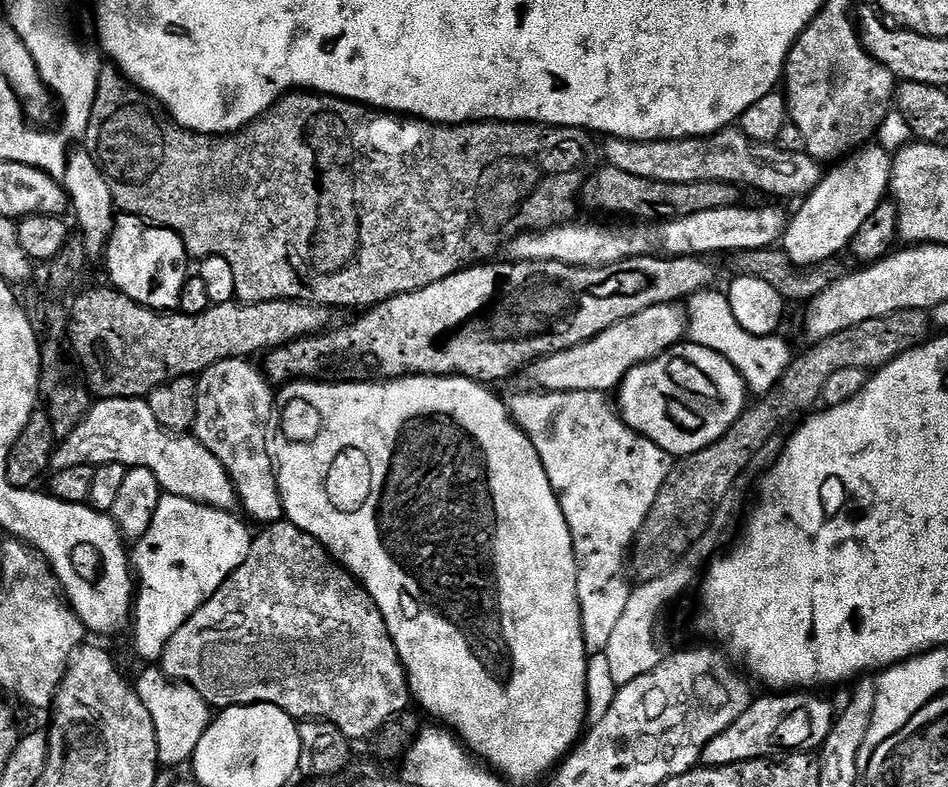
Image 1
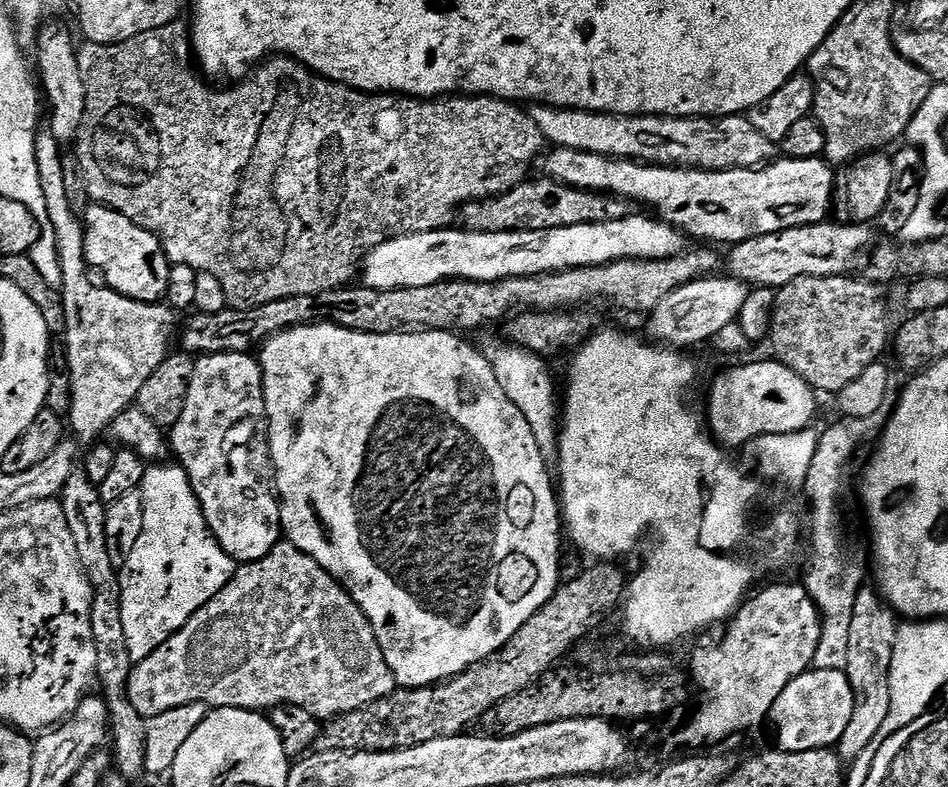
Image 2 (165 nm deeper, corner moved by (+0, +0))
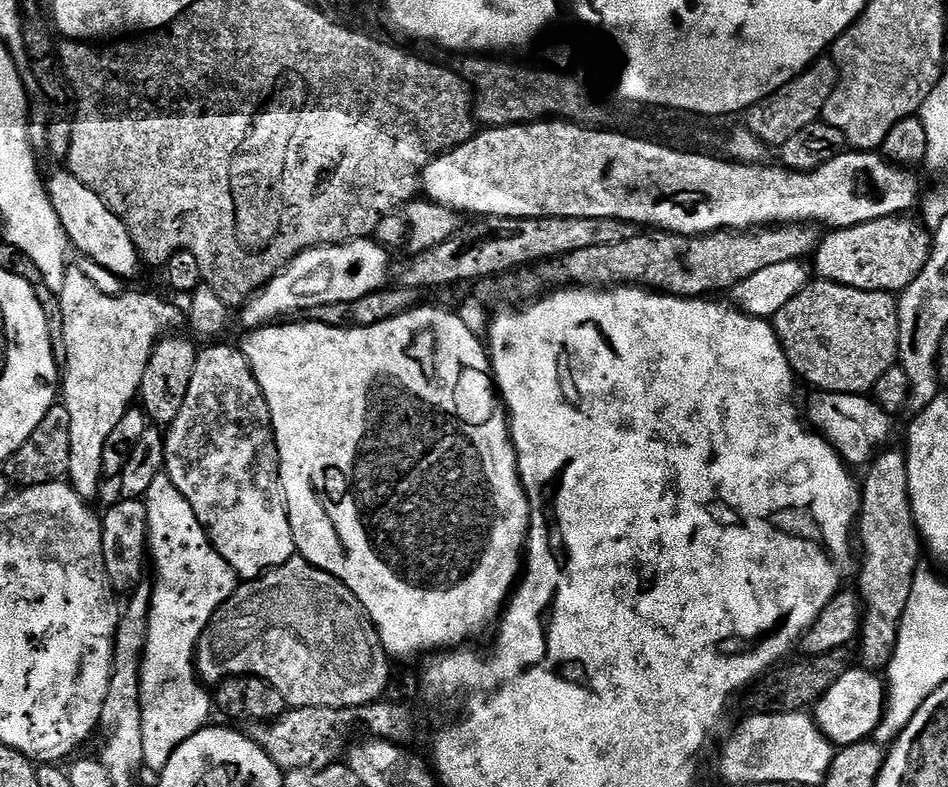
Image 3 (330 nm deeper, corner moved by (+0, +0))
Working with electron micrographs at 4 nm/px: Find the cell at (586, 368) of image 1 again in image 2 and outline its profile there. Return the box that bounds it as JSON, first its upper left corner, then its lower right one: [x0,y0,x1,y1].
[647,278,749,350]

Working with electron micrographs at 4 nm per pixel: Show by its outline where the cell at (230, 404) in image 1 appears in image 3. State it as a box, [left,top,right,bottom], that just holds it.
[164,343,297,582]

